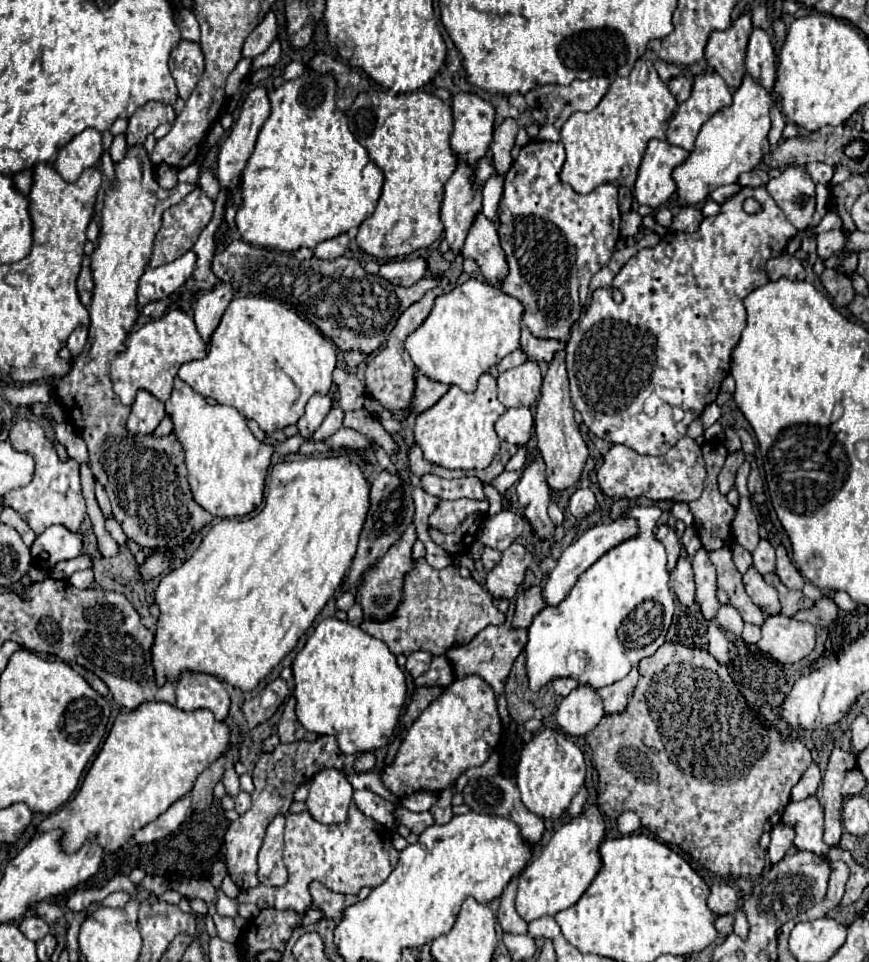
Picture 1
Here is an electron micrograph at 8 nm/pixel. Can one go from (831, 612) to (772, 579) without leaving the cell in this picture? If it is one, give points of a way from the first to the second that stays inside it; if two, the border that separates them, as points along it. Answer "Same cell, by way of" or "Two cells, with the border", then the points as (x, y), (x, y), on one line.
Two cells, with the border (793, 617), (793, 615), (795, 615), (797, 611), (800, 611), (801, 609), (811, 608), (814, 605), (814, 600)

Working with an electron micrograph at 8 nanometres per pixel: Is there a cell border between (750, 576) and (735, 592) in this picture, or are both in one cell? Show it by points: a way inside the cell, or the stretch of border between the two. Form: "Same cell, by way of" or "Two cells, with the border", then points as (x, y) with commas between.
Two cells, with the border (742, 575), (742, 580), (747, 595), (749, 595), (749, 597), (751, 597), (751, 599), (757, 605), (759, 605), (759, 607), (762, 607), (770, 616)

